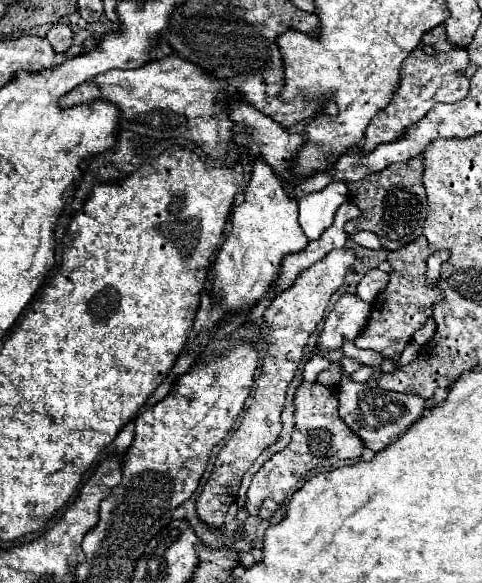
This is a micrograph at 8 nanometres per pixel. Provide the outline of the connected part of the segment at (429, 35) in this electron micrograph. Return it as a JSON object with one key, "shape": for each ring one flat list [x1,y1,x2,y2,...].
{"shape":[[442,24,438,28,432,28,430,32,426,32,426,36,422,38,422,42,434,46,436,52,448,52,448,50,454,48,454,46,450,46,450,40,446,40,446,30,444,30]]}

